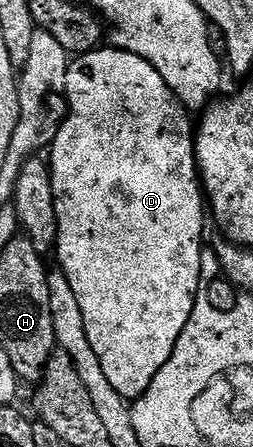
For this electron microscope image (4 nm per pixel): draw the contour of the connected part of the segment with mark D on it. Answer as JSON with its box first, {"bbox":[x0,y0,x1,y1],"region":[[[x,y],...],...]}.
{"bbox":[49,49,205,401],"region":[[[104,49],[86,51],[83,55],[71,59],[69,73],[67,74],[66,94],[69,110],[66,119],[63,120],[61,129],[57,133],[57,137],[49,144],[49,152],[51,151],[49,166],[51,168],[53,197],[55,198],[55,216],[57,217],[57,237],[55,238],[54,250],[56,252],[59,251],[58,266],[65,273],[69,285],[73,285],[73,293],[77,297],[77,305],[81,305],[81,317],[85,317],[85,333],[89,336],[89,345],[93,345],[93,353],[97,353],[97,361],[101,361],[101,369],[105,369],[105,378],[109,381],[109,385],[113,385],[113,389],[117,389],[117,393],[121,393],[123,399],[134,401],[142,397],[145,389],[149,389],[149,385],[153,385],[153,377],[157,377],[157,373],[161,373],[161,365],[165,365],[165,361],[169,361],[169,357],[173,357],[173,349],[177,345],[177,341],[181,337],[181,333],[193,313],[194,303],[198,297],[199,284],[202,277],[202,251],[205,246],[205,231],[203,235],[205,192],[201,186],[199,168],[195,165],[195,136],[193,134],[192,116],[189,114],[187,108],[180,103],[179,98],[171,92],[169,85],[165,85],[165,77],[161,77],[161,73],[157,73],[157,69],[153,65],[149,65],[149,61],[145,61],[133,53],[118,49],[103,50]]]}

